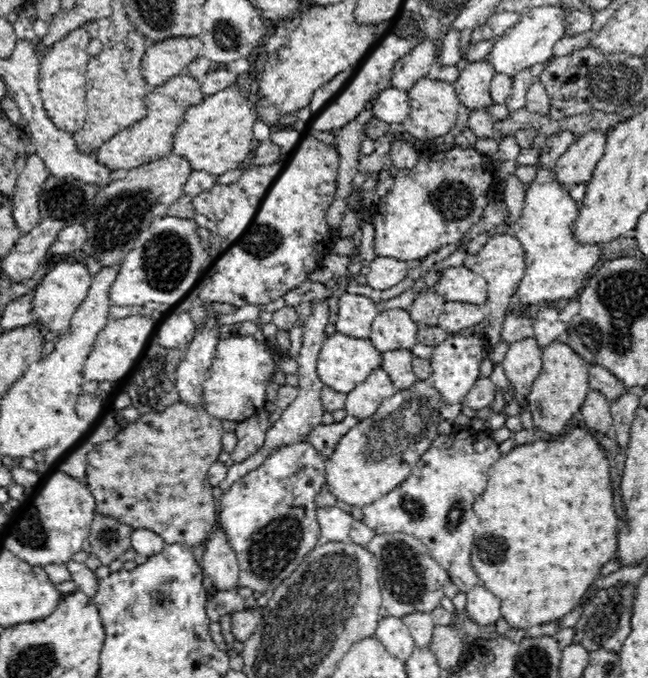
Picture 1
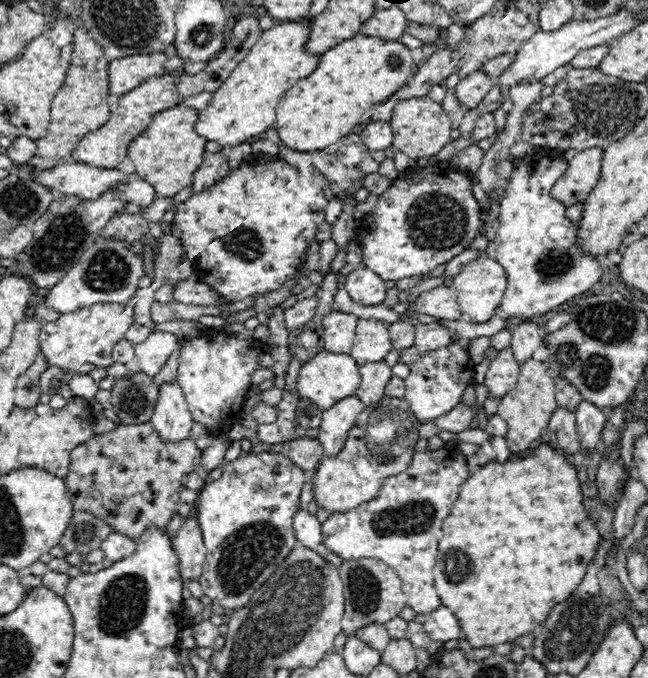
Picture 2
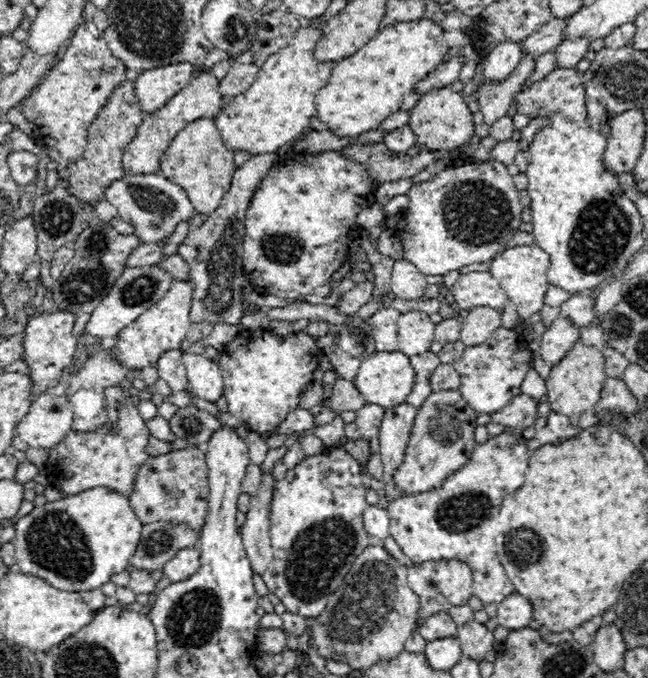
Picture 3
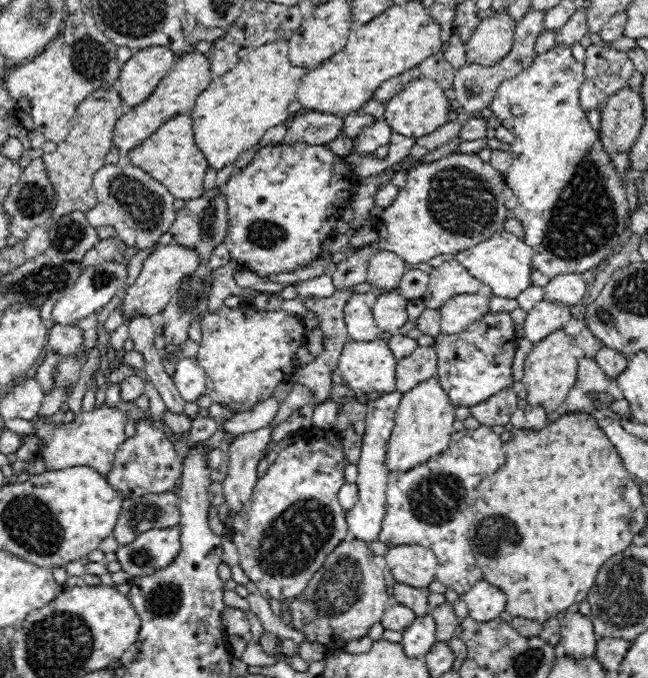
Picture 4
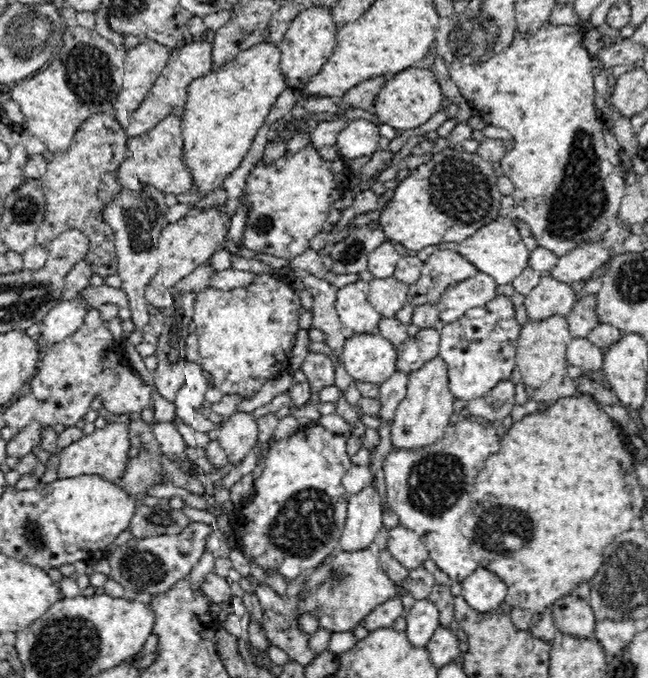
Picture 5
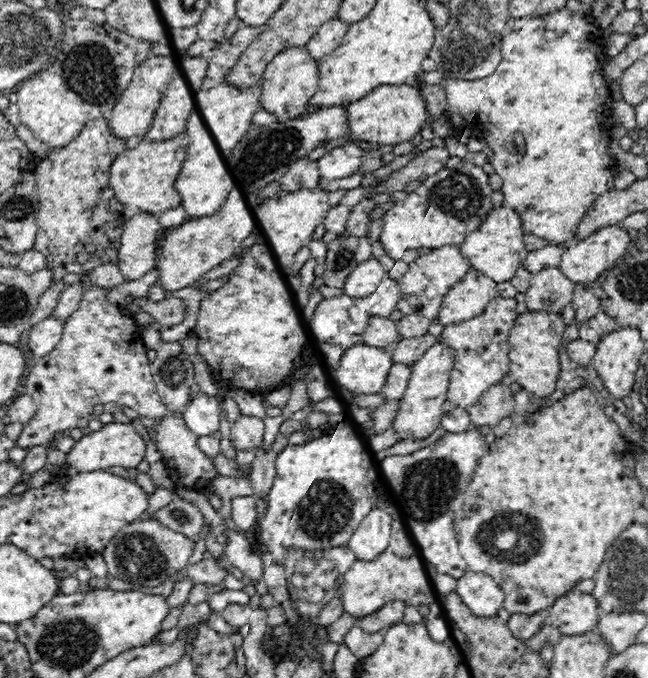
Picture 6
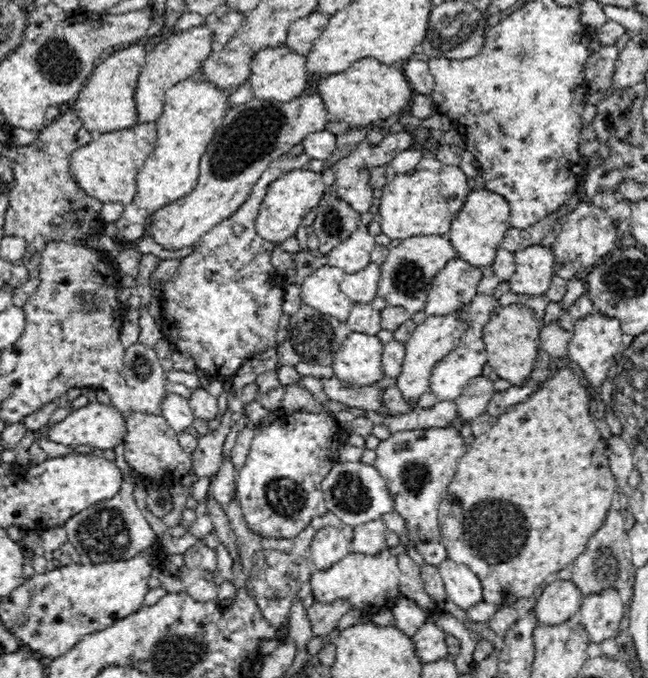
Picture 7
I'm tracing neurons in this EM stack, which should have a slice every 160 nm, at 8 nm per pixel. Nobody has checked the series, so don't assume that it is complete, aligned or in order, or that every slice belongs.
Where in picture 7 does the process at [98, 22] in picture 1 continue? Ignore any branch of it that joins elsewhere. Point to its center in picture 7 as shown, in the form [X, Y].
[46, 205]

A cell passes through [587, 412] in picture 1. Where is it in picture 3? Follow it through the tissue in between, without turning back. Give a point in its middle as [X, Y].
[616, 395]

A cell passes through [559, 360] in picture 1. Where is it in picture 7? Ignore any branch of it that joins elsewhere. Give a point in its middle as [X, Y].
[512, 336]

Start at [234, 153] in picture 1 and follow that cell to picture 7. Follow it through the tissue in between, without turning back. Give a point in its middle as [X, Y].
[106, 170]

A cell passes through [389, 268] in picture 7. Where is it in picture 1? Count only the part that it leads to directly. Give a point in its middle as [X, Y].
[456, 285]

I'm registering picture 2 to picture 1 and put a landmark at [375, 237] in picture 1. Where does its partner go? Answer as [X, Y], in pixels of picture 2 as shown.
[360, 256]

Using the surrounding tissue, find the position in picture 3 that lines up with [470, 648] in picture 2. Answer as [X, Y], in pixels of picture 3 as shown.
[545, 635]

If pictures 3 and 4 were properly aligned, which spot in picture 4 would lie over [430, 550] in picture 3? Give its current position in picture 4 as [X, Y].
[403, 540]

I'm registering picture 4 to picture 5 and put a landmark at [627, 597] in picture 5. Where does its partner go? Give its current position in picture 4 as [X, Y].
[629, 606]

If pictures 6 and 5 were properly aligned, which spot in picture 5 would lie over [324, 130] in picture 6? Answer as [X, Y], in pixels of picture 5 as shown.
[334, 110]

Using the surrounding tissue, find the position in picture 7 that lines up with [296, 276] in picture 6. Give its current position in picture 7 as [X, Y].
[293, 251]

